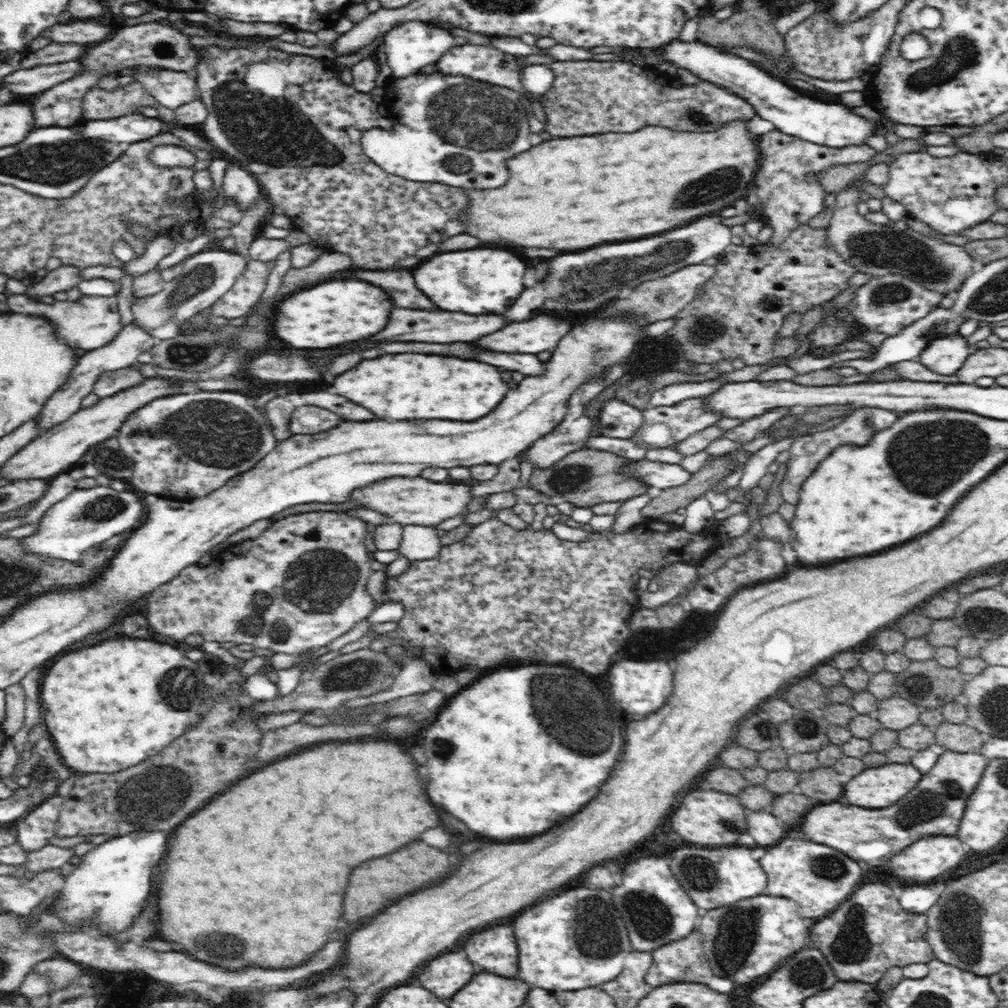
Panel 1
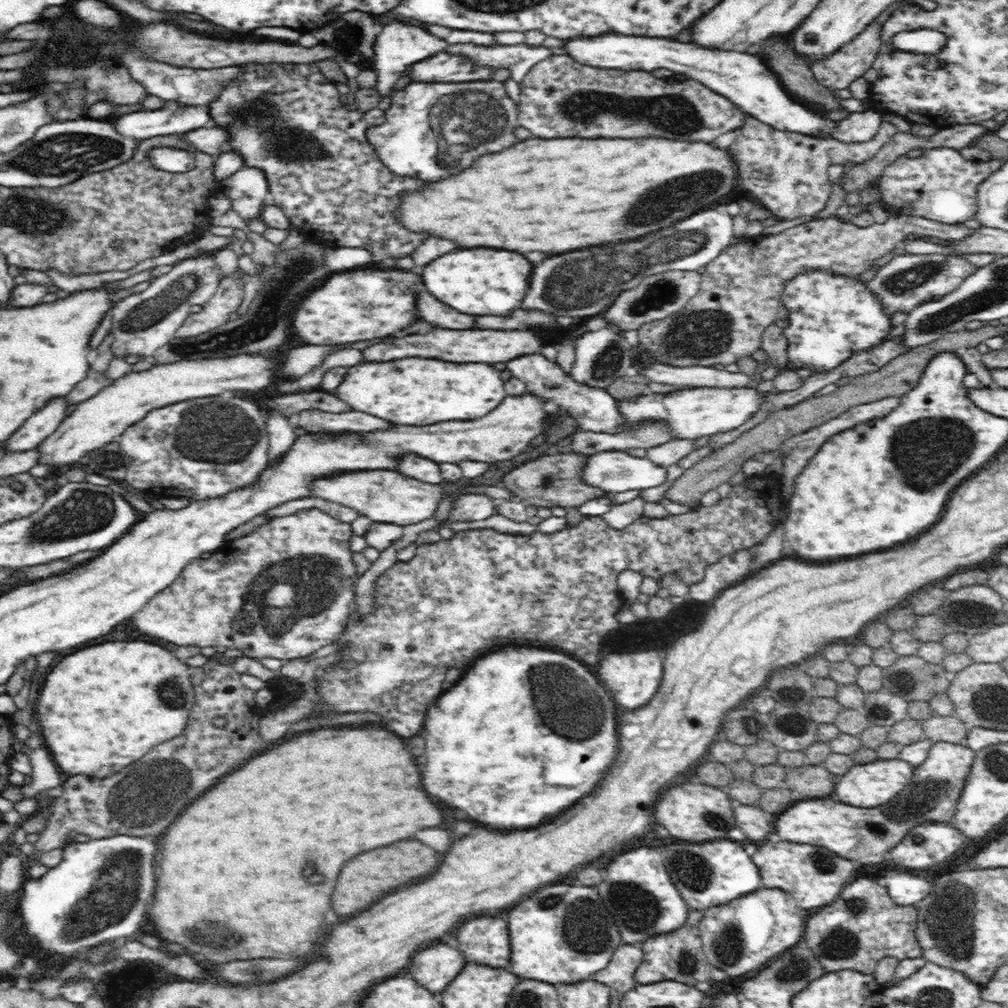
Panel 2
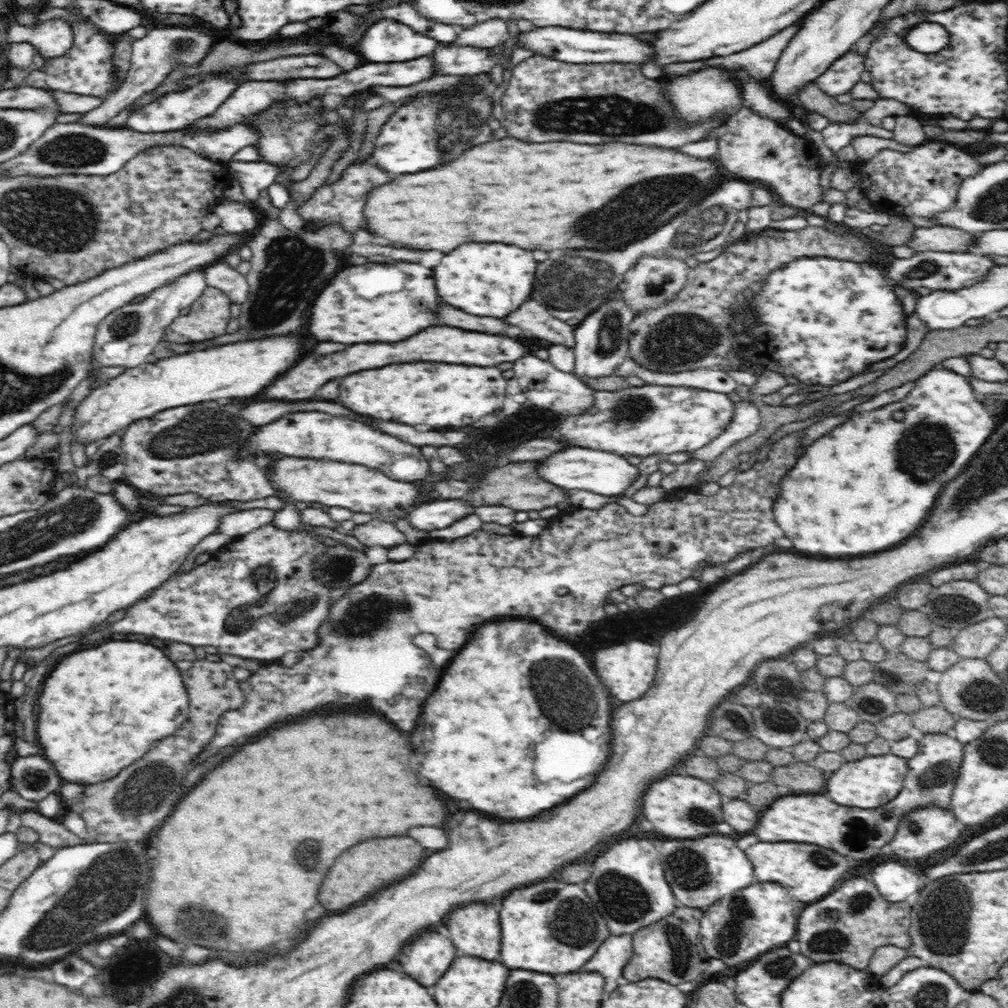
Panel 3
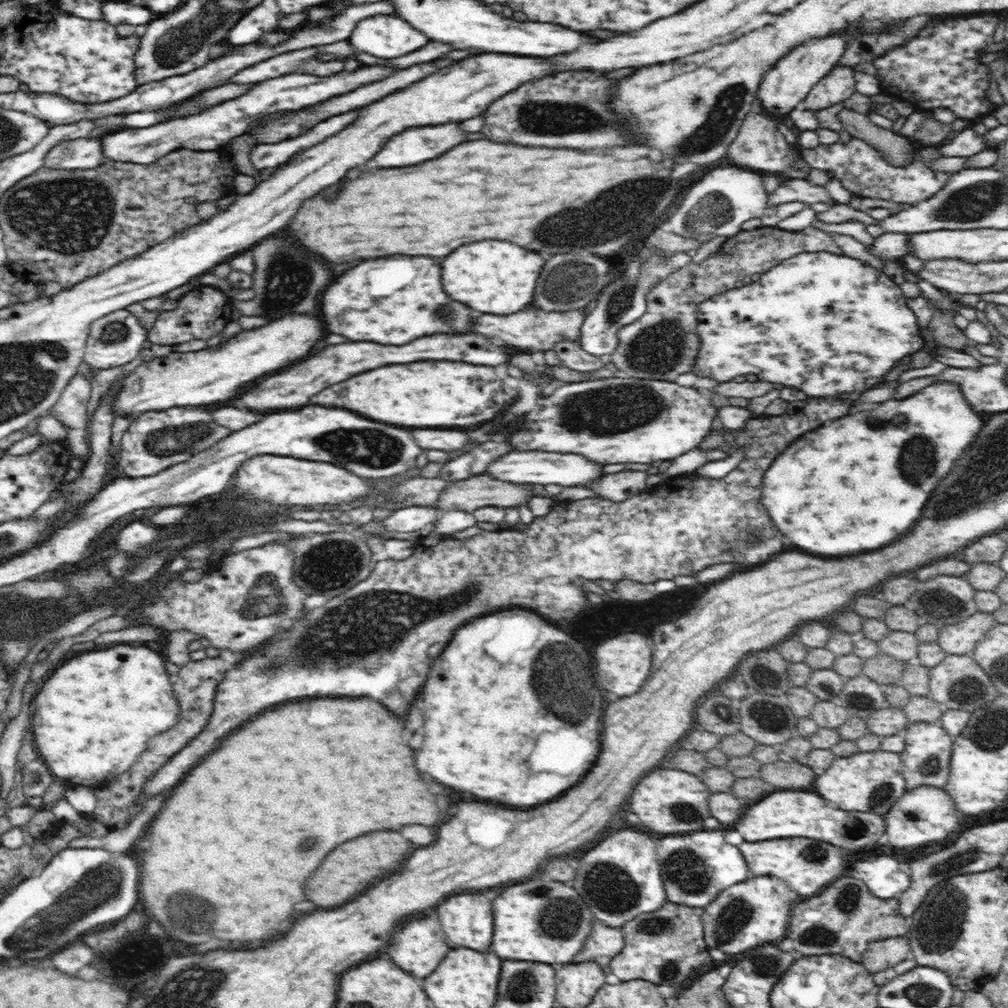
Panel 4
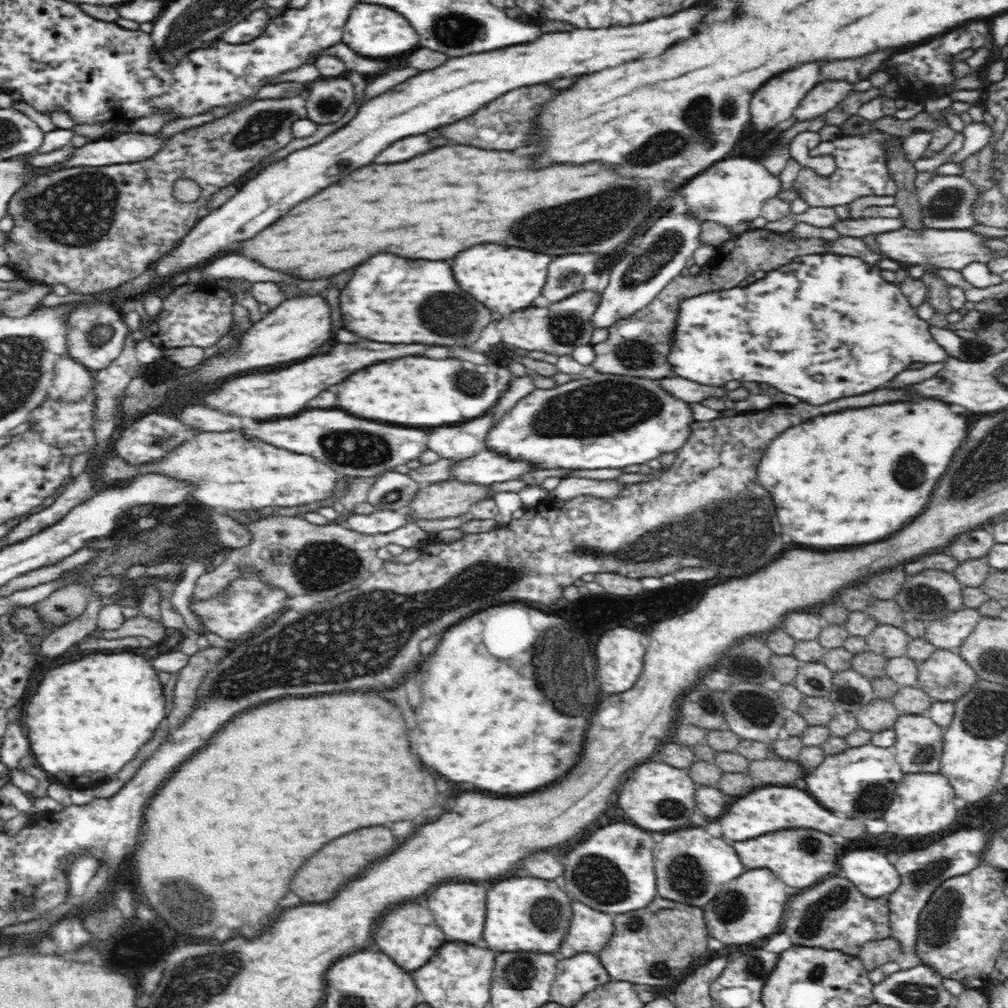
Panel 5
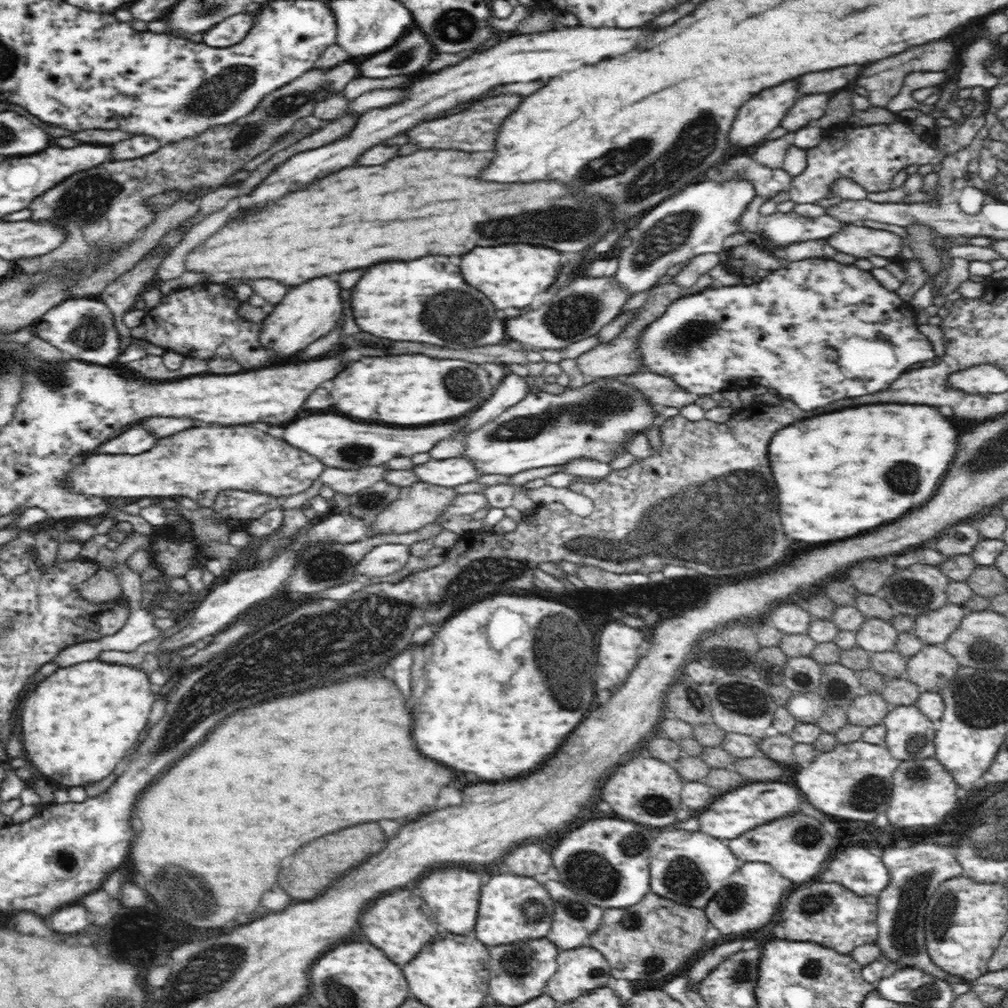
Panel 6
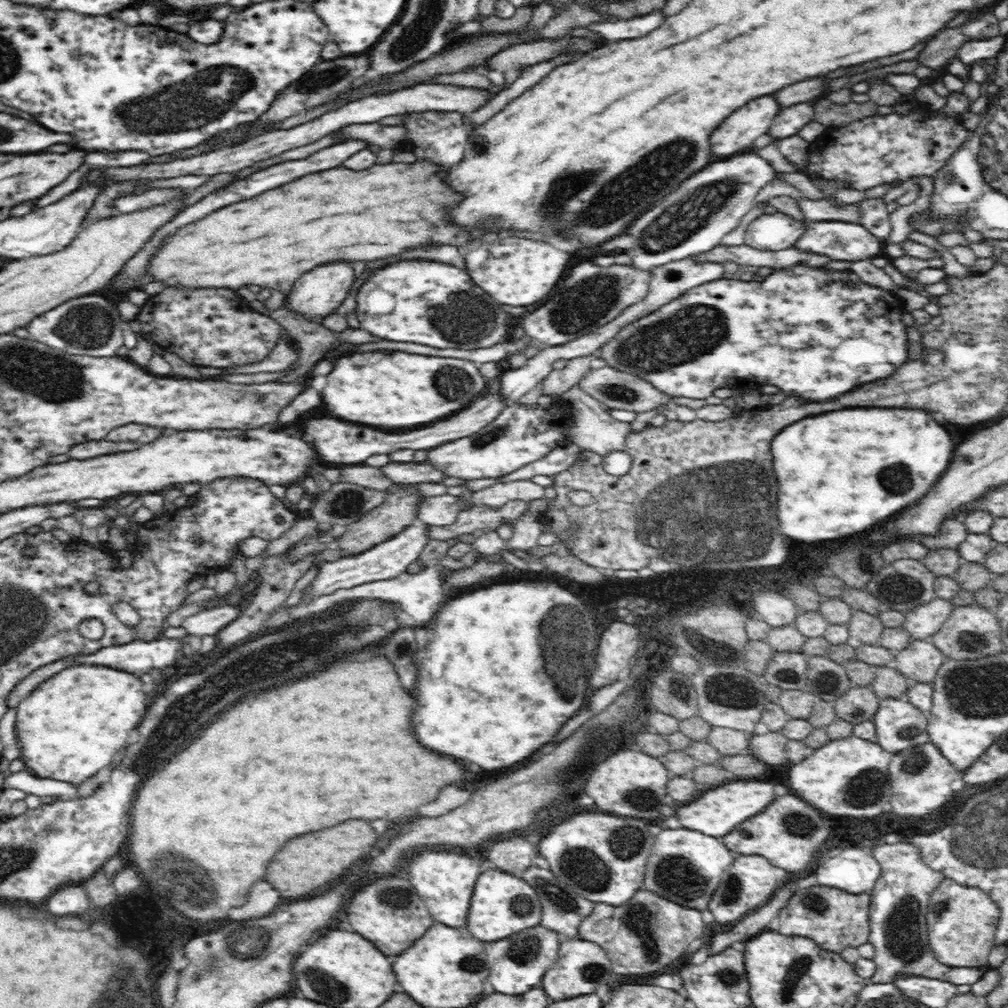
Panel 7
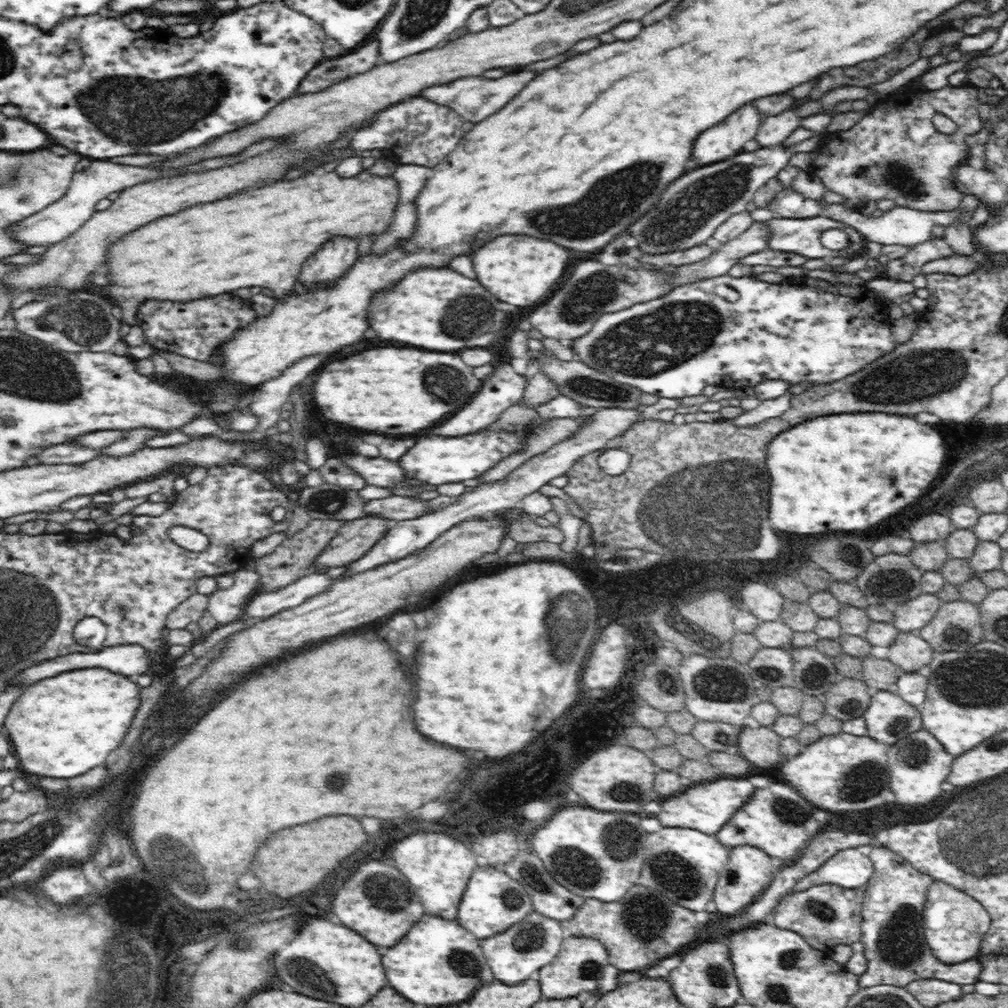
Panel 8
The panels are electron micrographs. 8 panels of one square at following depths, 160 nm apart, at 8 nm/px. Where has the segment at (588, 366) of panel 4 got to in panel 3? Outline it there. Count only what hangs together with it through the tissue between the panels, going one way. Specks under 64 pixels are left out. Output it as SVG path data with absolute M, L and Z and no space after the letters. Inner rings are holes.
M534 300L524 302L518 310L514 310L506 318L506 322L510 322L512 326L530 330L530 334L544 338L550 344L560 344L572 351L575 349L573 334L575 326L569 325L567 321L561 321L559 317L552 318L552 315L546 312L546 308ZM628 358L620 366L616 366L612 374L619 377L636 376L636 378L645 380L647 384L682 386L721 393L734 392L737 387L736 382L722 367L697 368L696 370L687 370L686 372L662 373L648 370Z

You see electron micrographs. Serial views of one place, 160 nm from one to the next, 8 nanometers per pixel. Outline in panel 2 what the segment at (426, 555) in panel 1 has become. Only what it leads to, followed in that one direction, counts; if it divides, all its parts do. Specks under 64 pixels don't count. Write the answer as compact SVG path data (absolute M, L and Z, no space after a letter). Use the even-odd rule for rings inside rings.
M492 515L484 520L472 522L455 522L447 523L445 527L452 529L454 532L465 532L466 530L496 530L500 534L523 535L527 536L536 533L537 526L530 524L517 523L502 515Z

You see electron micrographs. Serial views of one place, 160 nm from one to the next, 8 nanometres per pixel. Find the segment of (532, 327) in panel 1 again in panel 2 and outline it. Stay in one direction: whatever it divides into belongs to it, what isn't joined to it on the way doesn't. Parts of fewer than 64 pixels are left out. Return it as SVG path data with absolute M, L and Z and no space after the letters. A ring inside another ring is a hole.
M430 330L426 334L402 336L390 342L380 342L362 352L364 362L368 360L400 360L404 356L432 356L436 360L452 360L452 362L508 362L524 354L536 354L542 350L542 338L534 330Z

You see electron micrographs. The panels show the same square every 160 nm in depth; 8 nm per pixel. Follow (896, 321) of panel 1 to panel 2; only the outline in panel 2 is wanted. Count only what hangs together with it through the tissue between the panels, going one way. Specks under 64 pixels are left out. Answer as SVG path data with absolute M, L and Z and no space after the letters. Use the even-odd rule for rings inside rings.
M911 254L893 257L881 266L866 287L880 299L885 312L911 312L912 308L928 303L934 298L942 298L957 290L961 282L980 268L968 259L954 254Z

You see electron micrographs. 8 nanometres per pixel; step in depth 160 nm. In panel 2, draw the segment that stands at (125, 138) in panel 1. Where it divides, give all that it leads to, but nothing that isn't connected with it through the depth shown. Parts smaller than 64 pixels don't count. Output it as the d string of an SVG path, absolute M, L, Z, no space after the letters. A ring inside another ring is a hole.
M166 100L162 108L134 111L111 120L120 134L143 141L202 128L210 124L211 115L208 114L207 105L190 106Z

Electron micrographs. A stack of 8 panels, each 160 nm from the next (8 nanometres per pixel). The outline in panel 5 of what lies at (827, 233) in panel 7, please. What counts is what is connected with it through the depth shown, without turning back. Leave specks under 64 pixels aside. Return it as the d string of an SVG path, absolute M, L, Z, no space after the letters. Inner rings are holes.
M902 227L892 232L872 234L885 258L908 264L932 264L939 268L954 268L961 270L972 262L986 262L992 258L992 250L984 246L984 238L972 234L967 229L926 229L925 231L912 231Z

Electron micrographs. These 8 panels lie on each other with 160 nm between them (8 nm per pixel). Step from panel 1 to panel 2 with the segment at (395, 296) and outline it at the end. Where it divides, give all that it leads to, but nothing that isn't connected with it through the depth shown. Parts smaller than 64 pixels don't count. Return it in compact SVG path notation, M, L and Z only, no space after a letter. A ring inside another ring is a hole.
M422 288L418 294L418 312L422 320L426 320L432 326L440 326L440 328L452 328L452 330L466 328L468 330L476 324L476 316L464 316L456 312L454 308L440 304L440 300L436 300L426 288Z

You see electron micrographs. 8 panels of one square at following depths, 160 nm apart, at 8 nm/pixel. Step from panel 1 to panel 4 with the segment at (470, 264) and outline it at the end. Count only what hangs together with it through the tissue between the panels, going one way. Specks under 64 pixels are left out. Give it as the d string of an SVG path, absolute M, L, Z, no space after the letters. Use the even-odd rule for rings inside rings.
M482 240L460 246L442 260L442 284L448 296L486 314L514 314L534 300L536 276L544 260L540 254L524 250L512 242Z

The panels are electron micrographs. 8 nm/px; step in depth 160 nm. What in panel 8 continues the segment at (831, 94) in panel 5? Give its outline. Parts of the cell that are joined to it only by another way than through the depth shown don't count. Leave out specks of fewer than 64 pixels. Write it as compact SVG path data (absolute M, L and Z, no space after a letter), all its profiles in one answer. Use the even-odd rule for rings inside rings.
M792 110L782 112L778 116L768 116L768 118L764 118L764 128L760 128L760 132L756 132L754 141L761 148L782 145L784 140L801 126L800 119Z

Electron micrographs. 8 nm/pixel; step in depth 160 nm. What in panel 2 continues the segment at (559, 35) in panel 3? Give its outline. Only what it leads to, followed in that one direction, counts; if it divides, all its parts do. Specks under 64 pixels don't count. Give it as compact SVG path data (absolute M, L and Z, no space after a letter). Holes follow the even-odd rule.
M607 32L598 37L582 37L562 40L566 55L583 65L600 68L636 70L651 72L657 68L666 68L674 73L684 73L690 79L704 84L715 93L720 93L748 115L776 130L788 130L808 134L808 136L830 136L834 130L834 122L824 118L810 108L792 102L792 98L780 88L776 74L760 56L744 52L725 52L720 49L701 48L700 45L678 40L658 39L652 37L616 35Z

